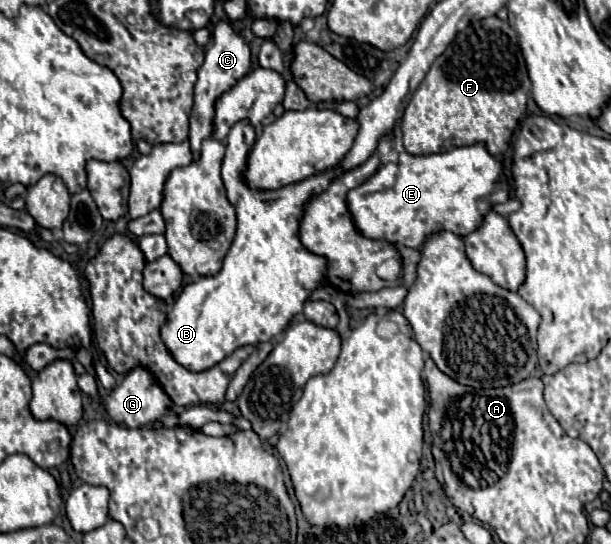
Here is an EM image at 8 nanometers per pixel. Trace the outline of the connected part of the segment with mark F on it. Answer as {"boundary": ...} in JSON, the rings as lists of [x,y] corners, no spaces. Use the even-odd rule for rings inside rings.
{"boundary":[[[497,17],[475,21],[433,61],[413,93],[401,123],[405,151],[409,155],[431,155],[483,143],[497,157],[510,145],[511,135],[525,113],[529,89],[525,59],[509,23]]]}

